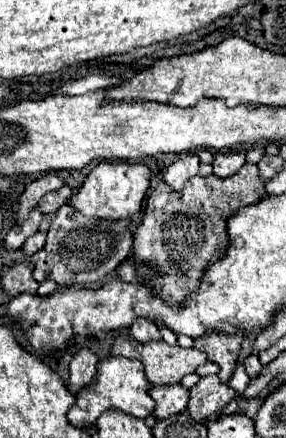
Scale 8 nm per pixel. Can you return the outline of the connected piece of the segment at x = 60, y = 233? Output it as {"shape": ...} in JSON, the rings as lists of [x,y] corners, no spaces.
{"shape":[[[64,204],[58,210],[56,220],[50,224],[48,240],[40,252],[30,260],[36,264],[34,278],[54,280],[60,286],[68,284],[88,284],[112,274],[132,252],[132,232],[130,218],[122,220],[104,220],[94,216],[84,216],[72,206]]]}

